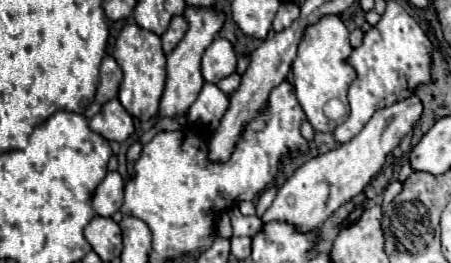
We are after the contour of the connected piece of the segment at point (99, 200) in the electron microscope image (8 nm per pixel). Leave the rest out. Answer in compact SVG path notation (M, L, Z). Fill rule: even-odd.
M117 171L109 173L99 183L99 187L93 195L95 213L101 217L111 217L115 211L119 211L119 207L123 205L123 189L125 189L123 177Z

